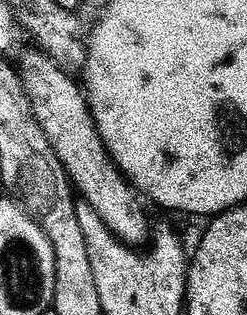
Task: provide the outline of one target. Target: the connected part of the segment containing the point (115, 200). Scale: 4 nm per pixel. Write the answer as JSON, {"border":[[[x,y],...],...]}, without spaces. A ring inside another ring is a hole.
{"border":[[[41,49],[33,50],[24,52],[22,60],[17,60],[16,67],[21,74],[23,89],[31,101],[34,119],[47,137],[52,155],[58,158],[57,166],[64,172],[73,190],[77,194],[79,191],[86,198],[87,205],[98,214],[98,219],[102,222],[99,224],[105,230],[112,232],[126,246],[141,248],[141,243],[147,242],[146,217],[134,208],[135,192],[106,151],[83,88],[79,84],[77,87],[70,80],[73,79],[71,74],[63,71]]]}

